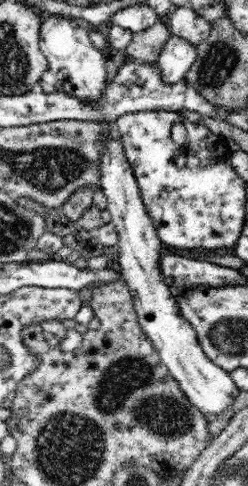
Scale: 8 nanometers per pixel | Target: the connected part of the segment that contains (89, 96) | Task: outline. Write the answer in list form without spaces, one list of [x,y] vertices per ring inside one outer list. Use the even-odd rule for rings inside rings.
[[[51,16],[41,24],[40,50],[47,58],[48,70],[57,77],[60,90],[85,102],[93,102],[102,98],[108,86],[107,54],[93,46],[88,32],[86,24],[78,19]]]

